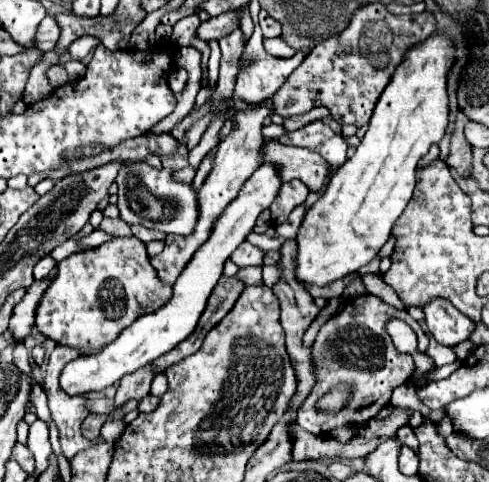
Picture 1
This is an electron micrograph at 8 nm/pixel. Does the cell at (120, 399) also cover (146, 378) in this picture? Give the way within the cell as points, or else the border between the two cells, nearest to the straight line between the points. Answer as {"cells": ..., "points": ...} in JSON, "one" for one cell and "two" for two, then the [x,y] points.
{"cells":"one","points":[[143,374]]}

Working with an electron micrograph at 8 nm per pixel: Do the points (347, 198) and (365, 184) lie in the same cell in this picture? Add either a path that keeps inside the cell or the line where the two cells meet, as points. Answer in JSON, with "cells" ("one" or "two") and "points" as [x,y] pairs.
{"cells":"one","points":[[350,200]]}

